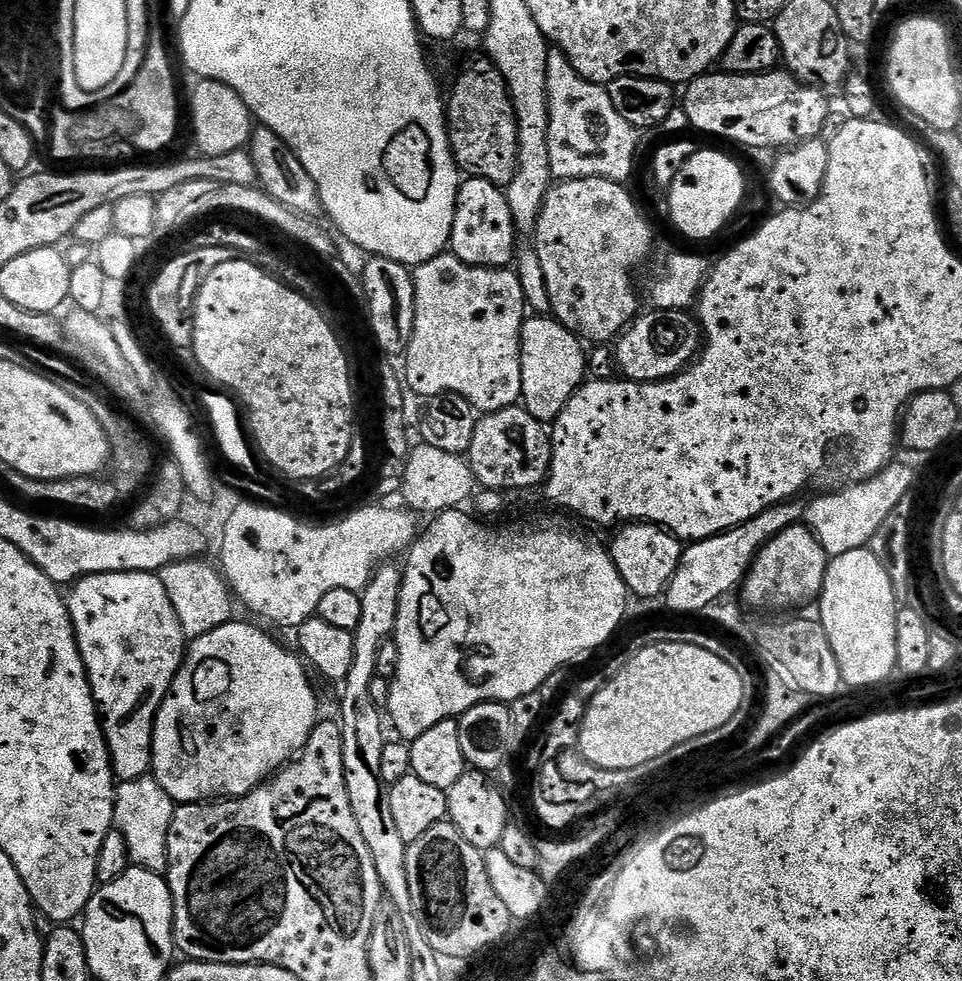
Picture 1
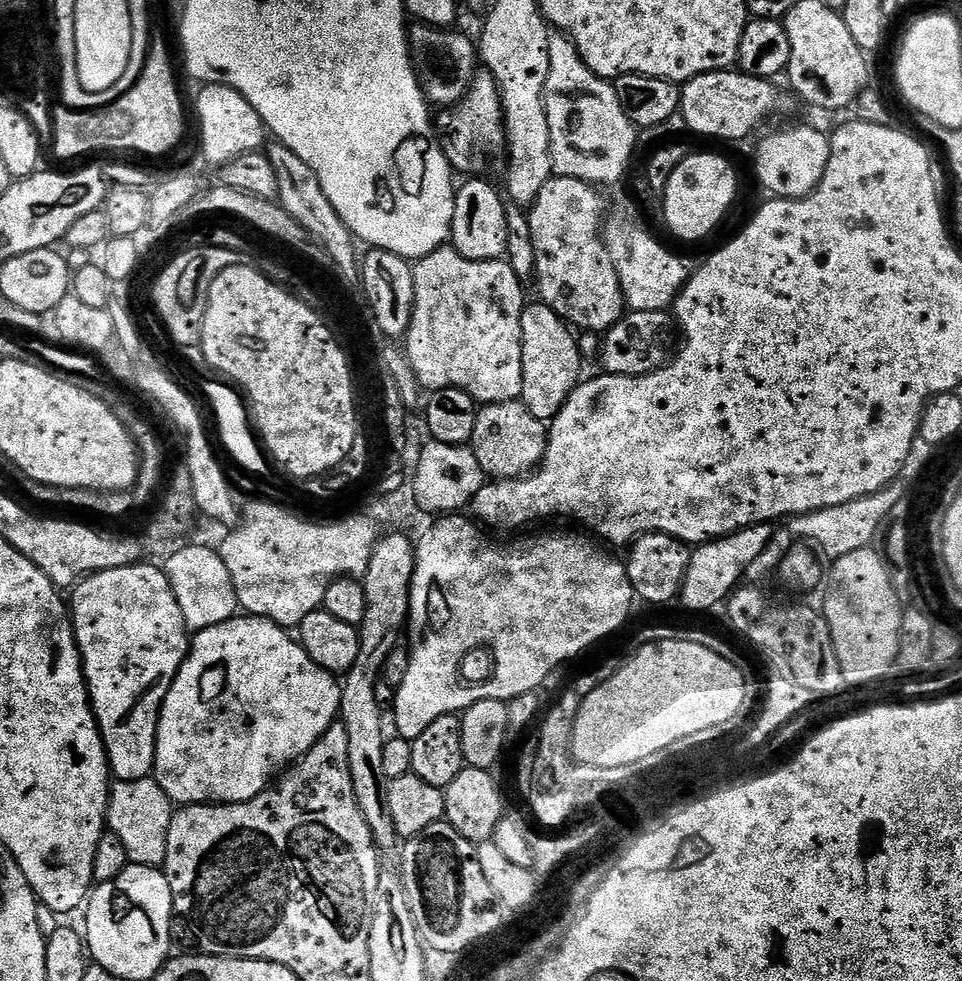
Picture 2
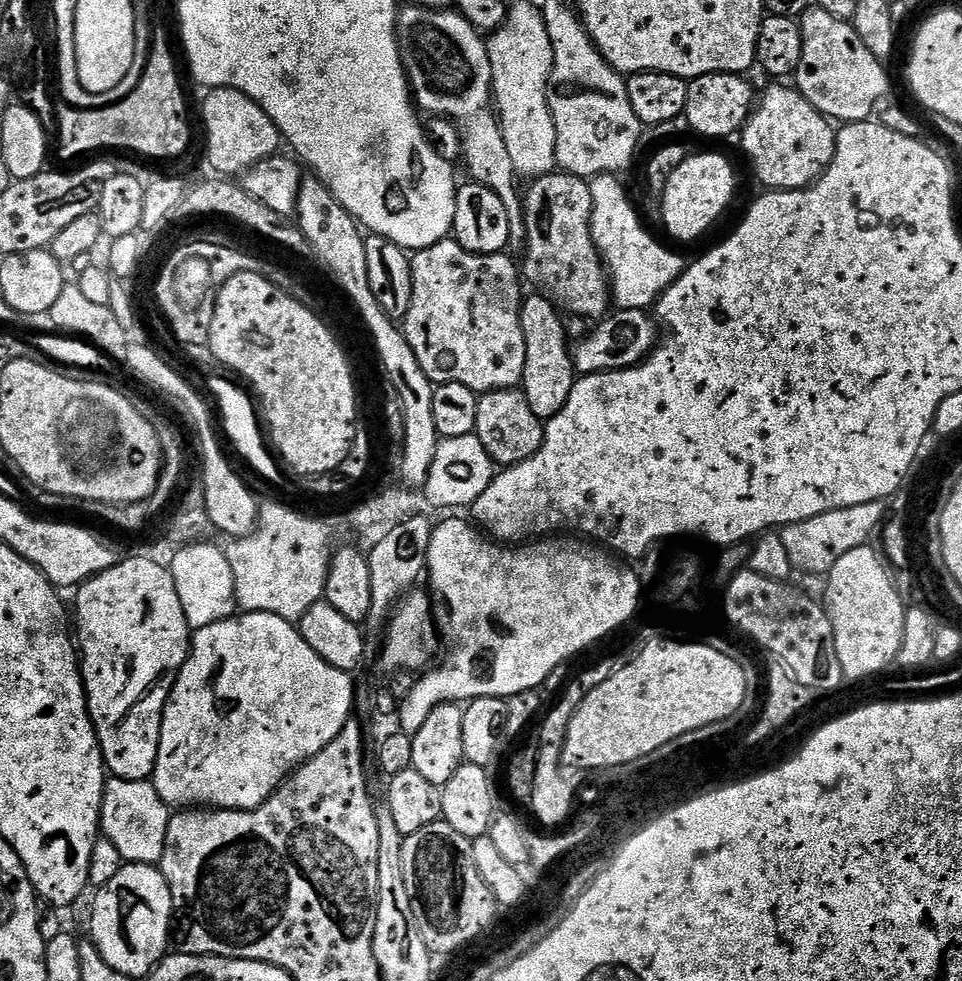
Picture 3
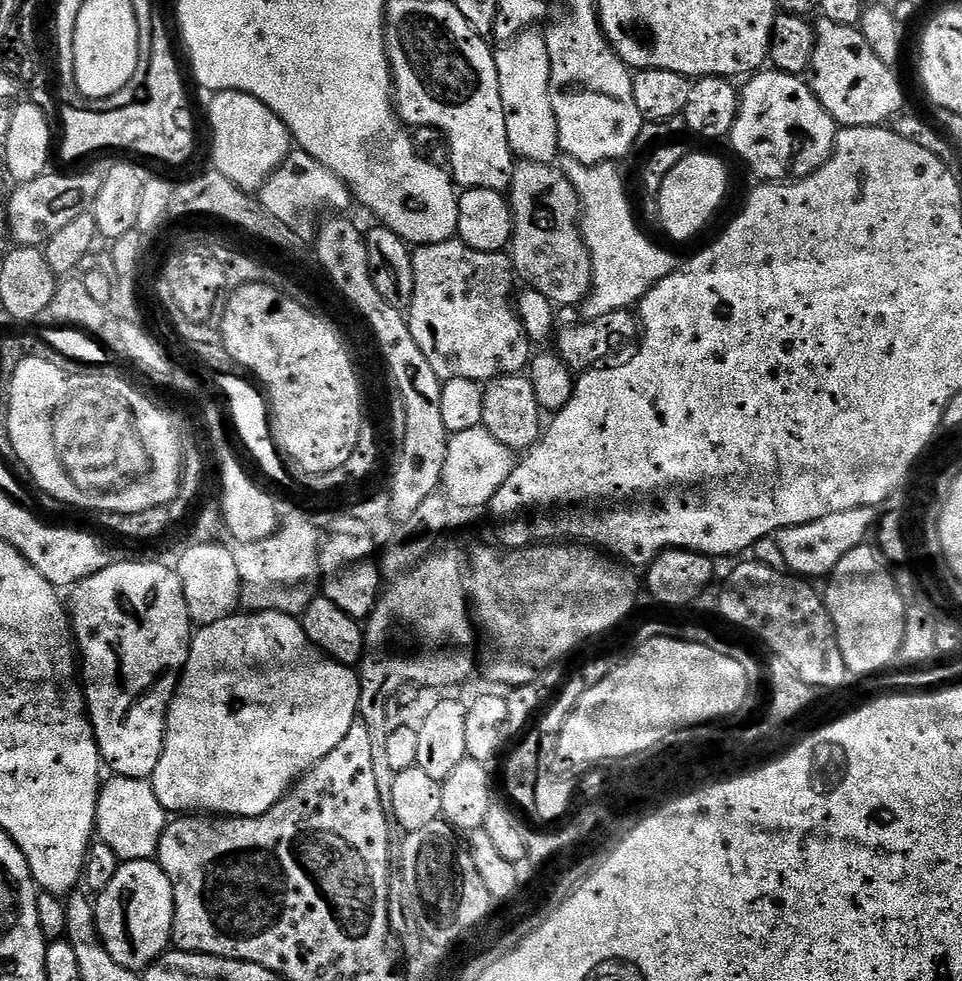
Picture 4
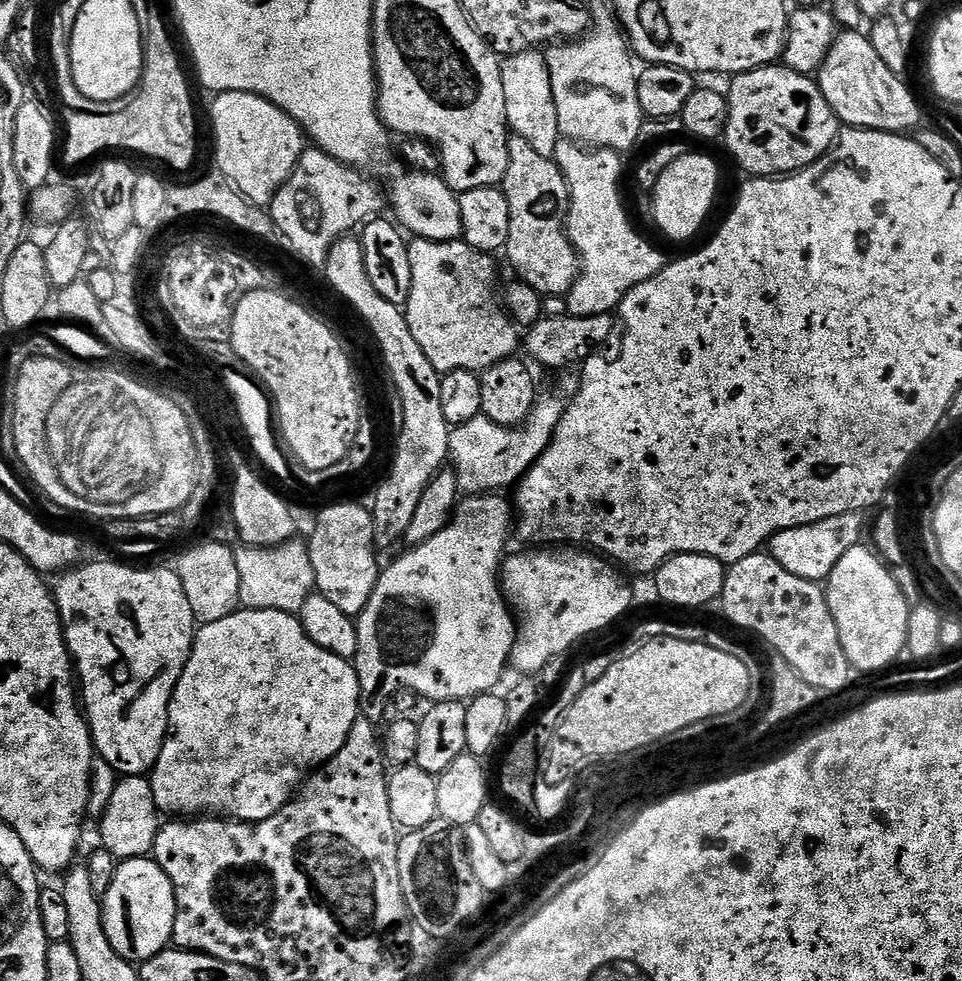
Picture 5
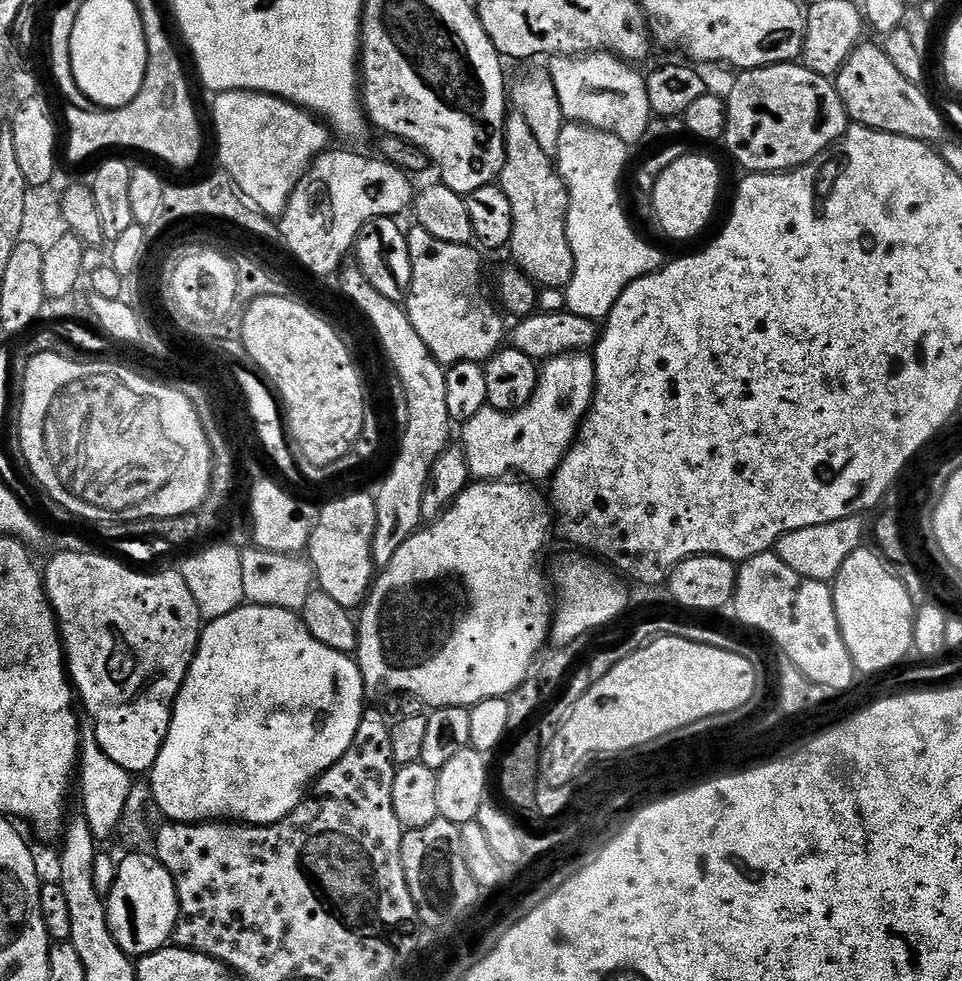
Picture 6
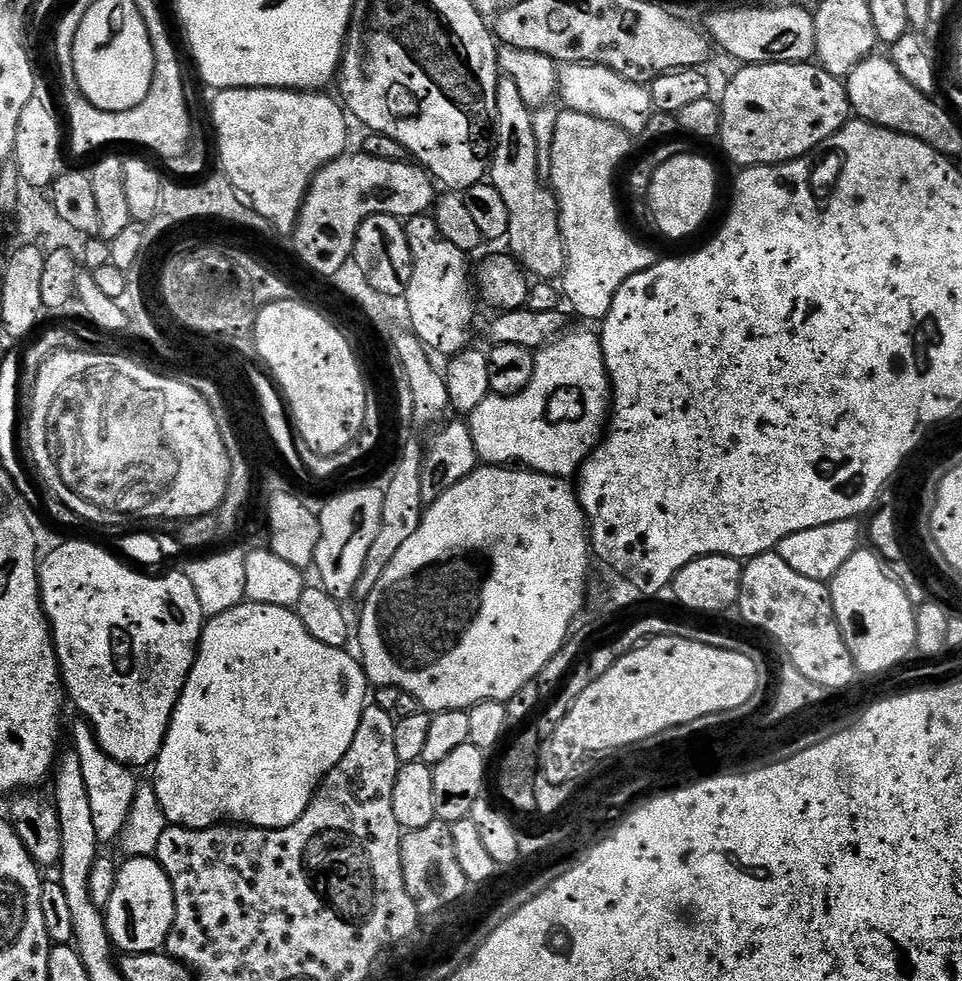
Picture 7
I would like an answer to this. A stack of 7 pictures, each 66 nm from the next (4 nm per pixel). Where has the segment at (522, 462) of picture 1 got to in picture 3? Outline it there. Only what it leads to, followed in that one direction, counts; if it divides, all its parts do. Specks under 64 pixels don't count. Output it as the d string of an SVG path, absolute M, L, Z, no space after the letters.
M519 387L503 388L497 392L483 393L477 399L478 418L475 436L486 446L486 454L496 466L520 464L540 450L544 441L545 421L530 410L526 394Z

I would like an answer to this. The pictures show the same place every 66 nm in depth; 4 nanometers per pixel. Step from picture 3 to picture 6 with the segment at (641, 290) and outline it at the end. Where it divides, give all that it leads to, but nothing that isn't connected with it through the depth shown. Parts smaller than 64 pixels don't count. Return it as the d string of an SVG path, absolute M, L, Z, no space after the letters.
M565 123L562 134L558 134L558 150L554 153L556 171L568 191L568 218L566 234L570 242L570 250L574 254L574 274L570 278L566 295L568 295L567 311L578 314L582 318L590 318L597 322L608 319L610 310L614 310L614 302L622 298L626 286L630 286L638 278L656 272L665 263L666 257L652 244L647 244L632 229L624 208L620 205L620 175L628 164L629 145L609 132L591 128L585 124Z

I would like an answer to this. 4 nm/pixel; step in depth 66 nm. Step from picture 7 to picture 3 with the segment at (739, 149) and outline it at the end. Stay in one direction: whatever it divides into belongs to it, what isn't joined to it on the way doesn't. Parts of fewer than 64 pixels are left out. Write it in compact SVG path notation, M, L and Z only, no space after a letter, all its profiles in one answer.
M776 82L773 88L759 93L754 107L748 113L748 121L744 123L744 152L756 171L756 176L768 190L782 192L799 192L819 180L834 158L837 129L829 120L795 87L784 82Z

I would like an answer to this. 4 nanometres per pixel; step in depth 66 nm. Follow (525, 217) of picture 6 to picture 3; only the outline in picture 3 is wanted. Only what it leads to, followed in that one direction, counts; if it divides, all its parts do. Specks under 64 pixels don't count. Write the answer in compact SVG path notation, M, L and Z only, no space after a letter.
M563 170L549 172L547 176L537 176L531 181L532 184L523 193L524 214L526 216L526 238L524 239L524 247L522 255L524 255L524 264L522 260L522 276L525 281L528 280L533 284L535 291L539 295L546 297L552 305L561 313L569 312L572 316L592 316L591 318L600 318L609 311L610 308L610 285L608 283L608 273L604 266L604 261L600 259L600 252L596 248L595 242L592 241L592 195L588 189L589 181L582 176L569 176Z

